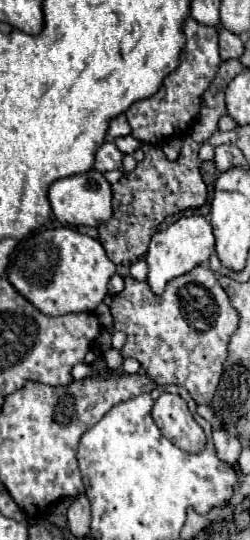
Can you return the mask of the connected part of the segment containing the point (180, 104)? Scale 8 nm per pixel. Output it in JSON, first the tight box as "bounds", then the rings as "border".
{"bounds":[125,18,221,144],"border":[[[187,18],[183,32],[187,36],[187,42],[185,42],[185,50],[181,52],[181,66],[163,80],[157,94],[149,96],[145,100],[133,102],[129,106],[129,110],[125,112],[127,120],[133,128],[131,134],[139,142],[157,144],[159,140],[165,142],[173,136],[185,136],[189,132],[193,120],[199,116],[203,92],[215,78],[217,66],[221,62],[219,48],[217,48],[217,28],[209,28],[209,26],[195,22],[193,18]]]}

